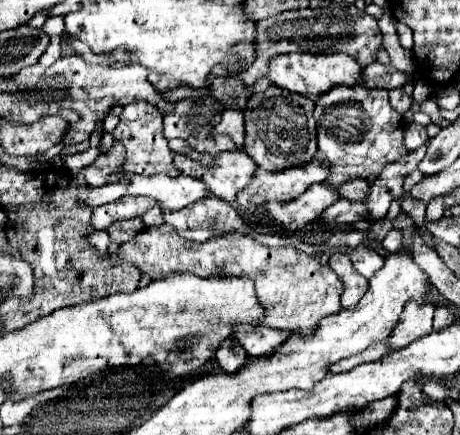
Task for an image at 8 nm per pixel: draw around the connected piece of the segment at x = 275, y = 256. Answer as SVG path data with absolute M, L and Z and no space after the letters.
M162 224L162 226L148 228L148 230L140 232L134 240L122 244L118 254L110 256L110 260L112 260L112 264L130 262L142 274L148 274L152 280L166 278L172 272L190 272L190 274L196 274L196 276L202 276L202 278L234 278L234 276L248 278L248 280L254 282L258 302L264 308L264 318L260 318L256 324L276 328L276 330L284 330L284 332L290 332L290 334L308 336L316 330L316 326L322 318L330 316L332 312L342 310L342 306L340 306L342 284L340 284L338 276L330 270L328 264L320 266L316 256L306 256L304 252L298 252L292 246L286 246L286 248L262 246L262 244L254 242L250 236L244 236L244 234L228 234L228 236L220 236L216 240L208 240L204 244L192 244L188 240L180 240L180 236L176 236L176 230L170 224Z

